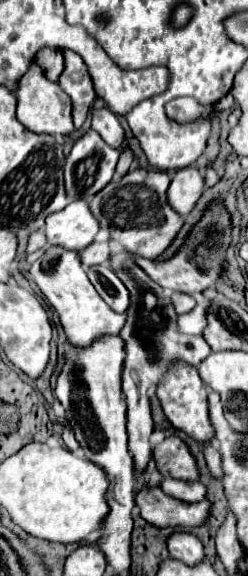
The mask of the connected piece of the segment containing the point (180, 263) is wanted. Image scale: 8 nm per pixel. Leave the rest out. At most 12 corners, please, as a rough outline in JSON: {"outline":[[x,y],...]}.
{"outline":[[221,204],[205,212],[167,262],[137,258],[163,288],[215,286],[231,242]]}

